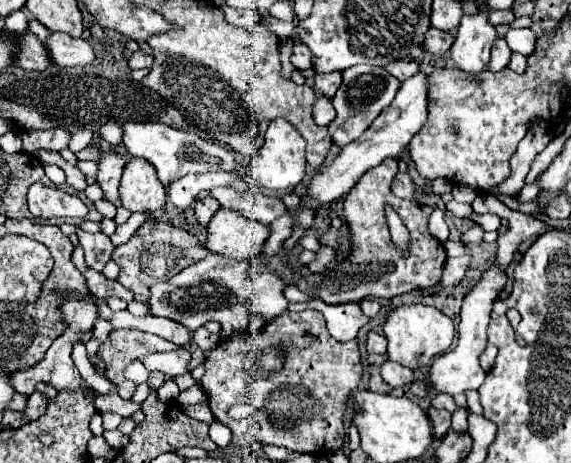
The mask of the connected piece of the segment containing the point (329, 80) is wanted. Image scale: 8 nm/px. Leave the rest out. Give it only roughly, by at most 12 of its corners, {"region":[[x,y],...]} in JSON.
{"region":[[317,73],[315,87],[333,97],[341,85],[341,73]]}

